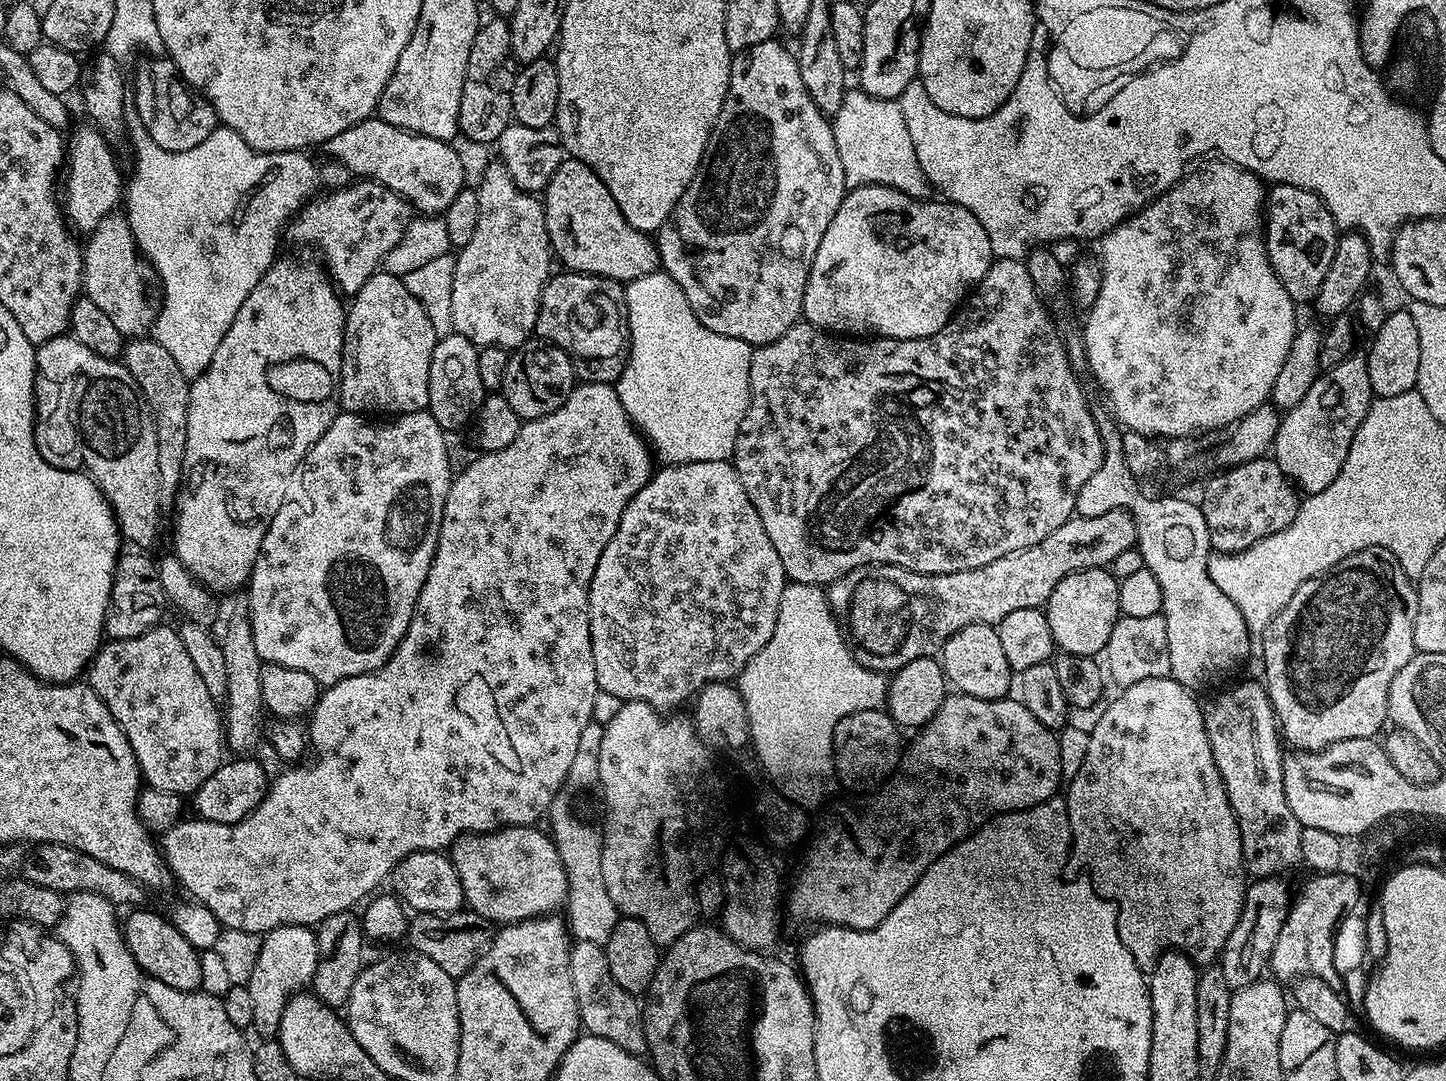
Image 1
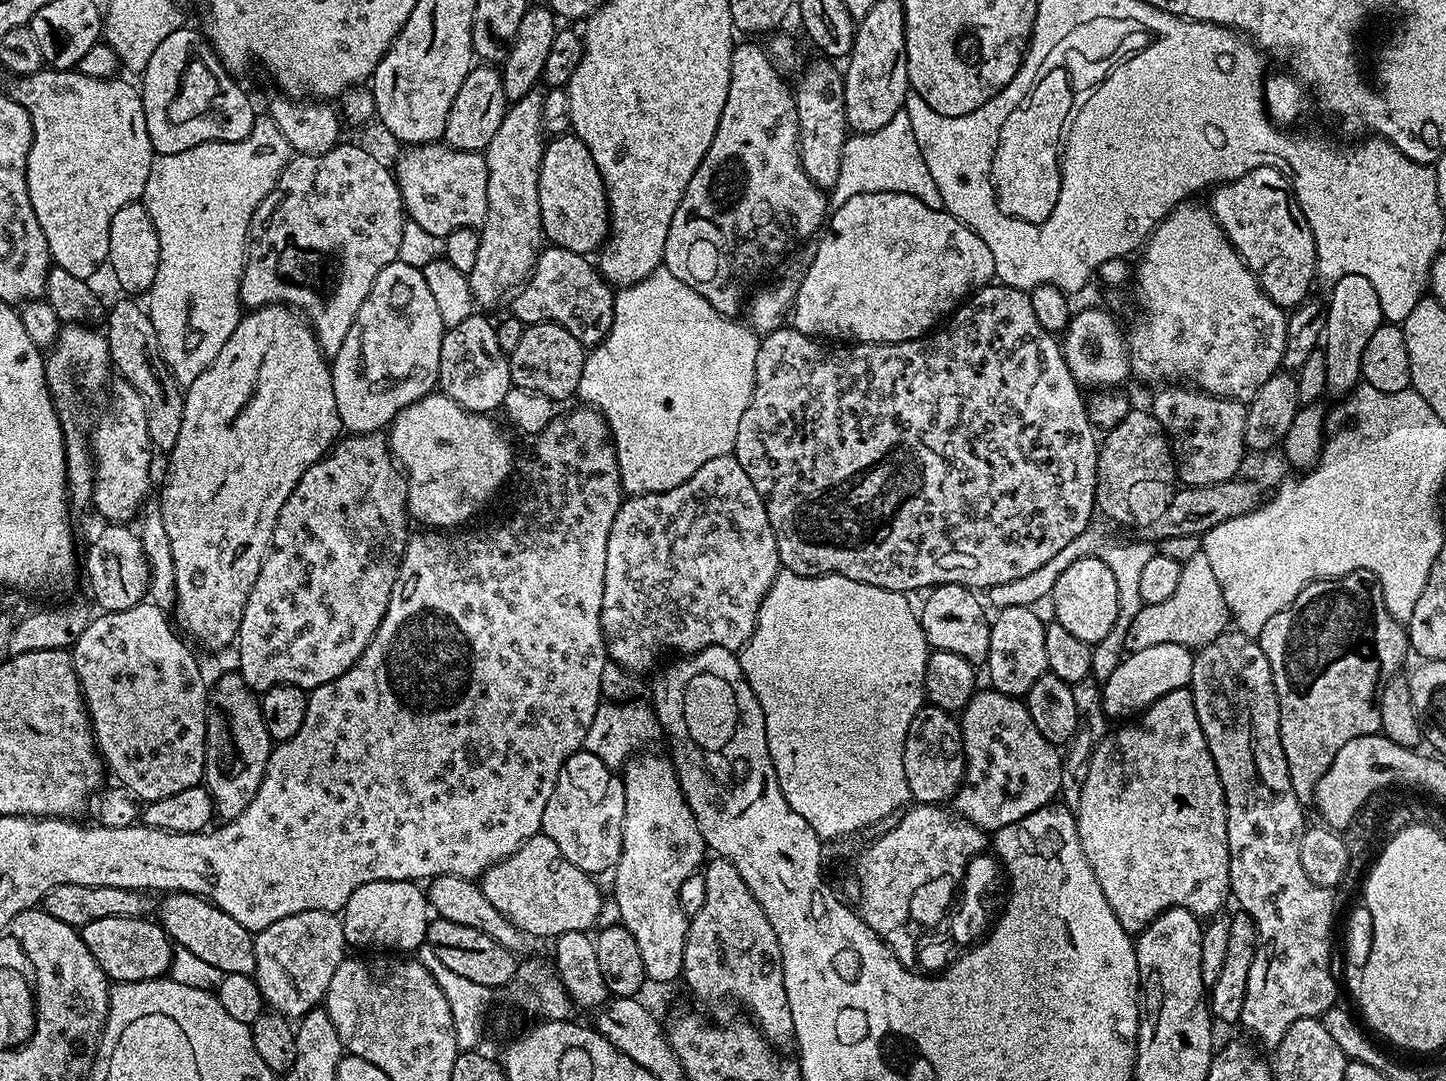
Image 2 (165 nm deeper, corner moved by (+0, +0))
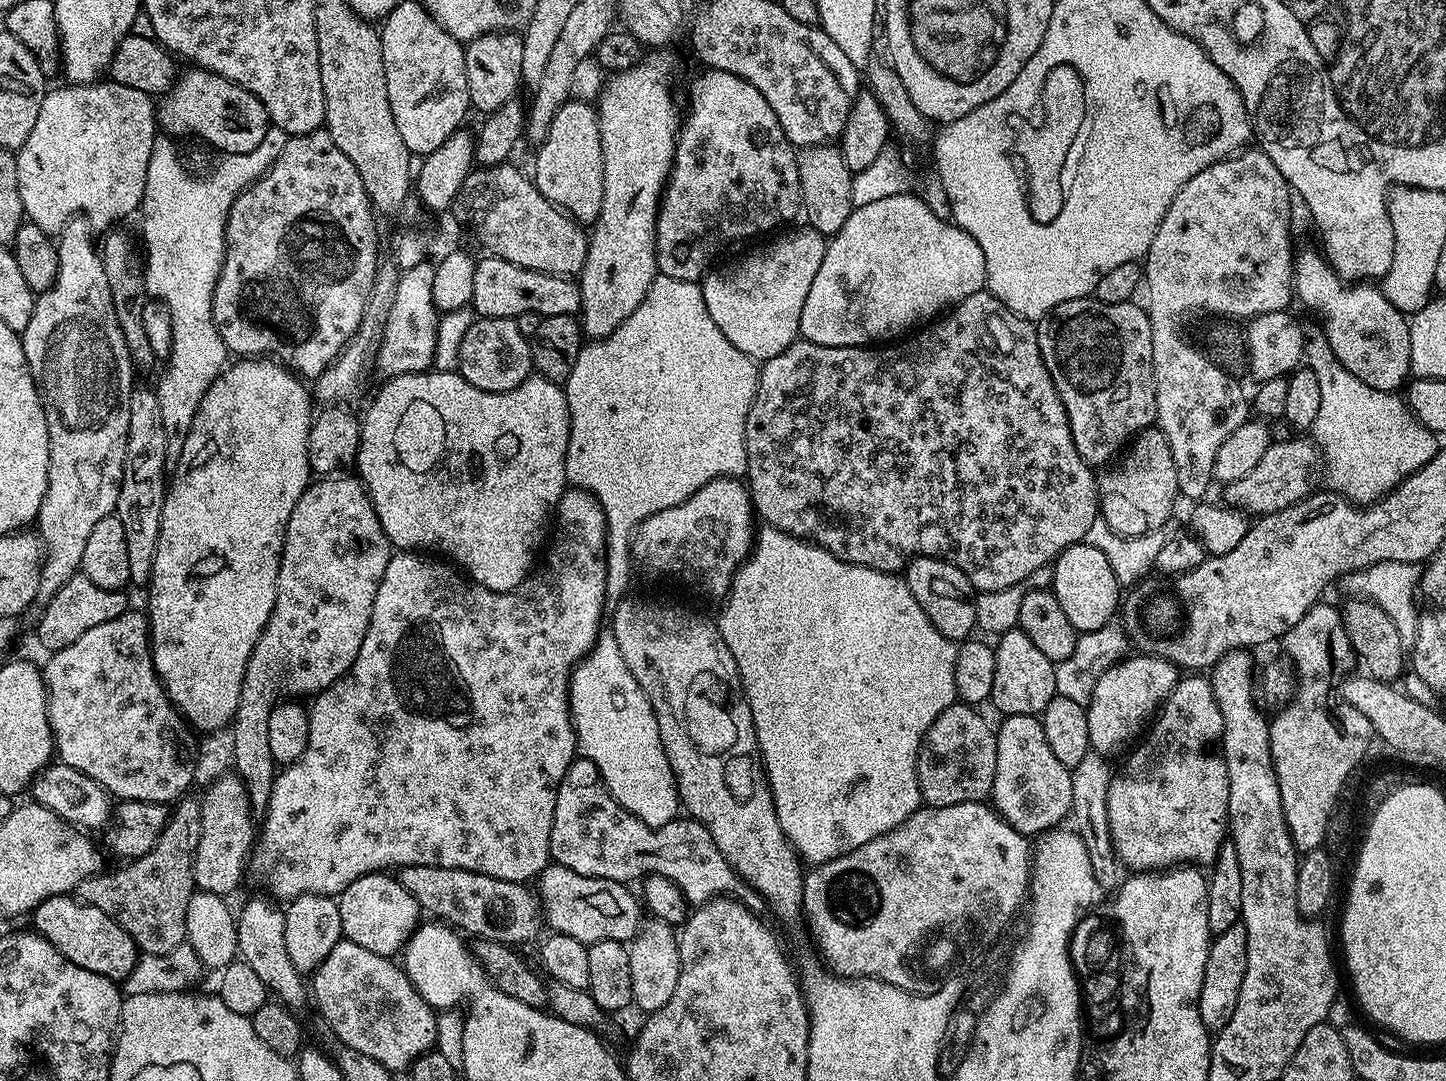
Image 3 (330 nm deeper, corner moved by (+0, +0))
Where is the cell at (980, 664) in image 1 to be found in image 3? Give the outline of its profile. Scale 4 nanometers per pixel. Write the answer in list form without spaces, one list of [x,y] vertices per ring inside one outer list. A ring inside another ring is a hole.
[[[916,556],[908,561],[906,579],[910,586],[910,594],[914,594],[918,606],[926,610],[926,618],[934,622],[934,626],[943,636],[963,642],[977,631],[974,589],[966,574],[958,570],[958,566],[933,556]]]

